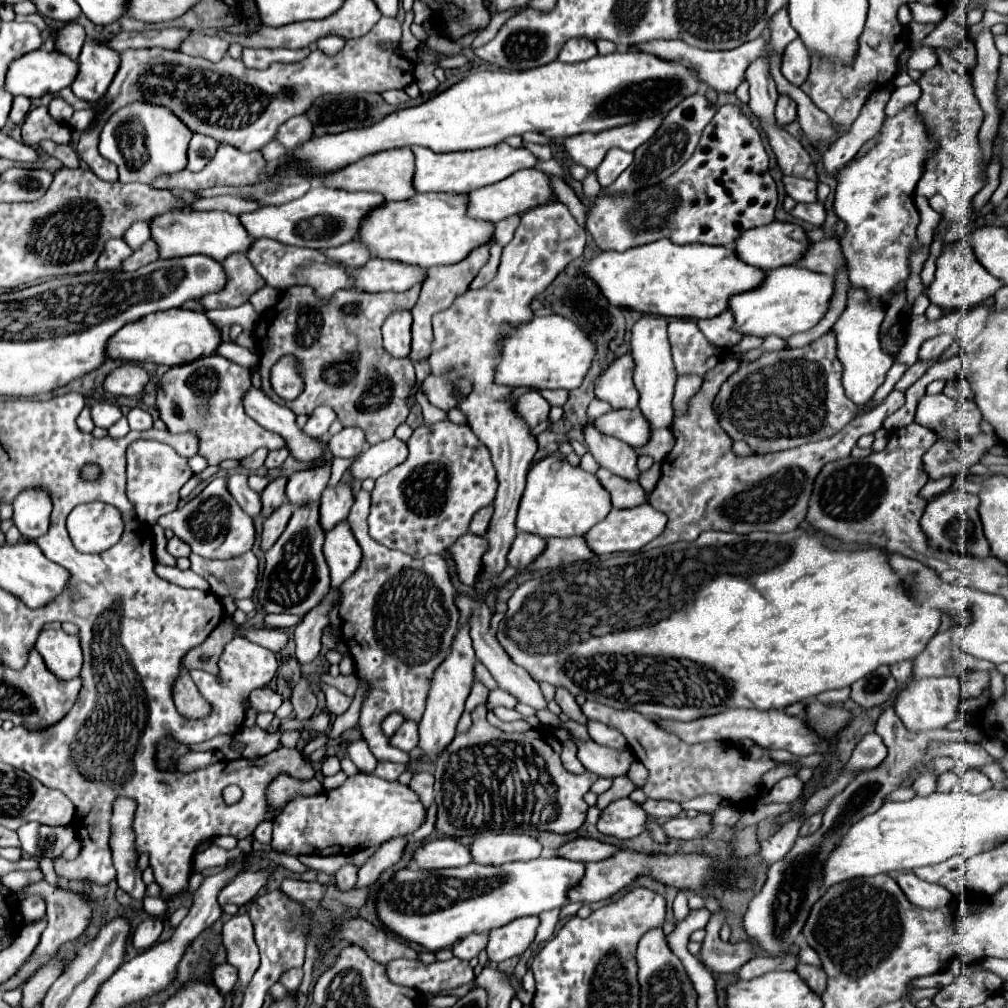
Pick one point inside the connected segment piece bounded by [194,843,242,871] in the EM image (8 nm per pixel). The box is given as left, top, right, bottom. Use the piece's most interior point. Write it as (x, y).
(214, 855)

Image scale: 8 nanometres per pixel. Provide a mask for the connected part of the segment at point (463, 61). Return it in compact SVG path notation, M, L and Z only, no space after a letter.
M456 55L440 59L438 61L438 67L443 69L458 68L468 64L468 62L469 61L464 56Z

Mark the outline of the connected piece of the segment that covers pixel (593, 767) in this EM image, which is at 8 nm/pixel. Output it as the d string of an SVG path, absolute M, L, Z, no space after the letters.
M574 737L572 741L578 745L578 759L586 767L586 771L596 773L598 777L616 779L620 775L626 775L630 763L634 761L634 753L630 751L616 751L610 747L602 747L594 741L578 743Z

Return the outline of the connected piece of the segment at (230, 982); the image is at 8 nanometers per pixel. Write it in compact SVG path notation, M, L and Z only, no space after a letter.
M228 963L218 965L218 967L214 969L214 973L212 973L212 979L214 979L214 985L216 985L224 995L228 995L228 993L236 987L236 983L238 983L238 969L234 969L234 967L228 965Z

